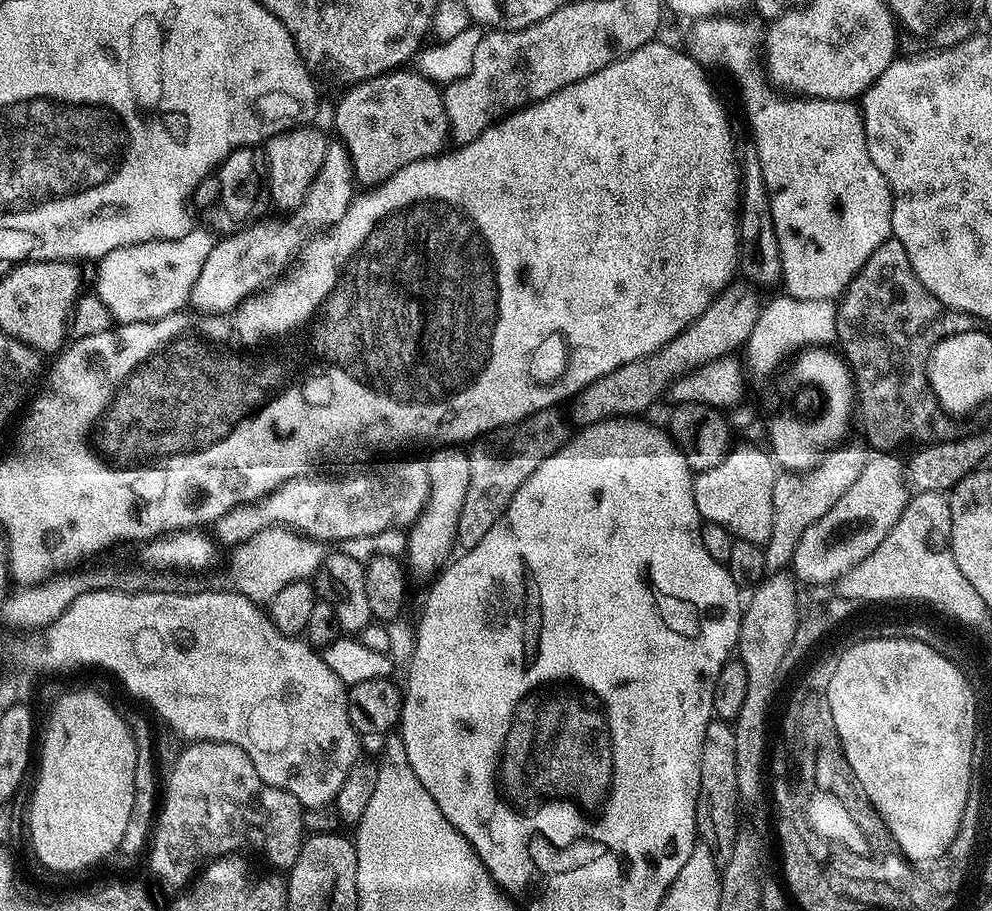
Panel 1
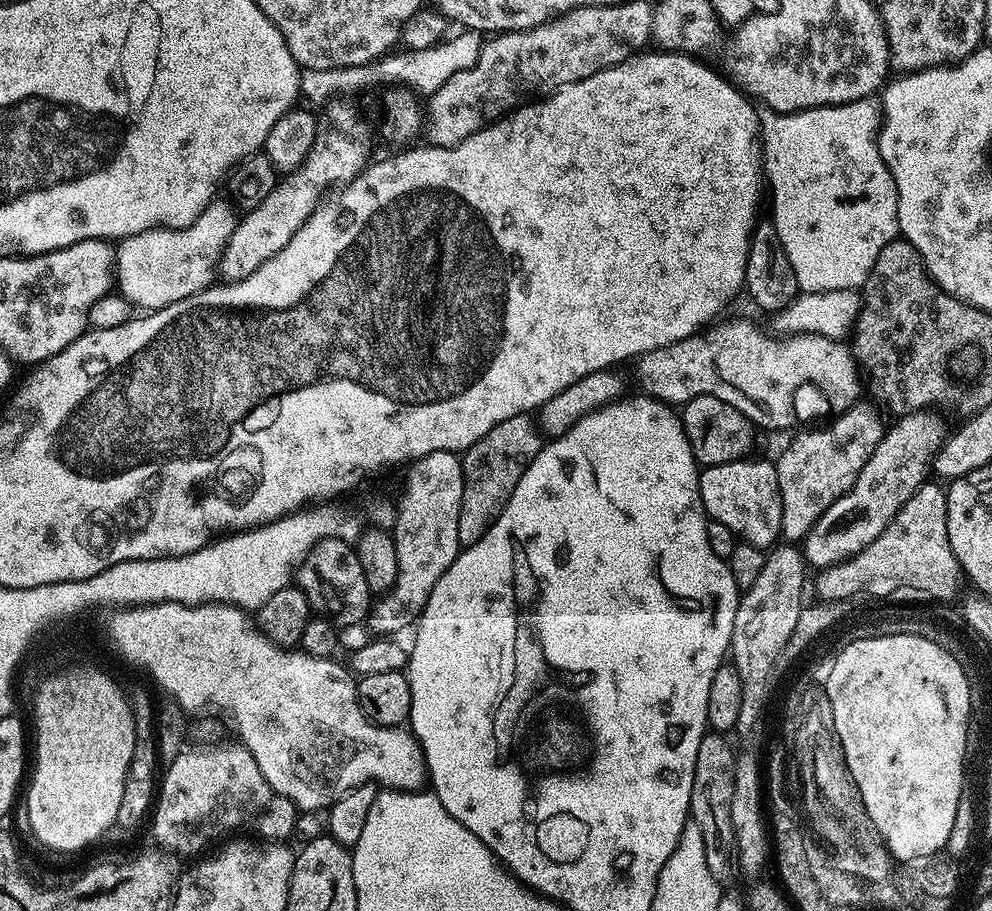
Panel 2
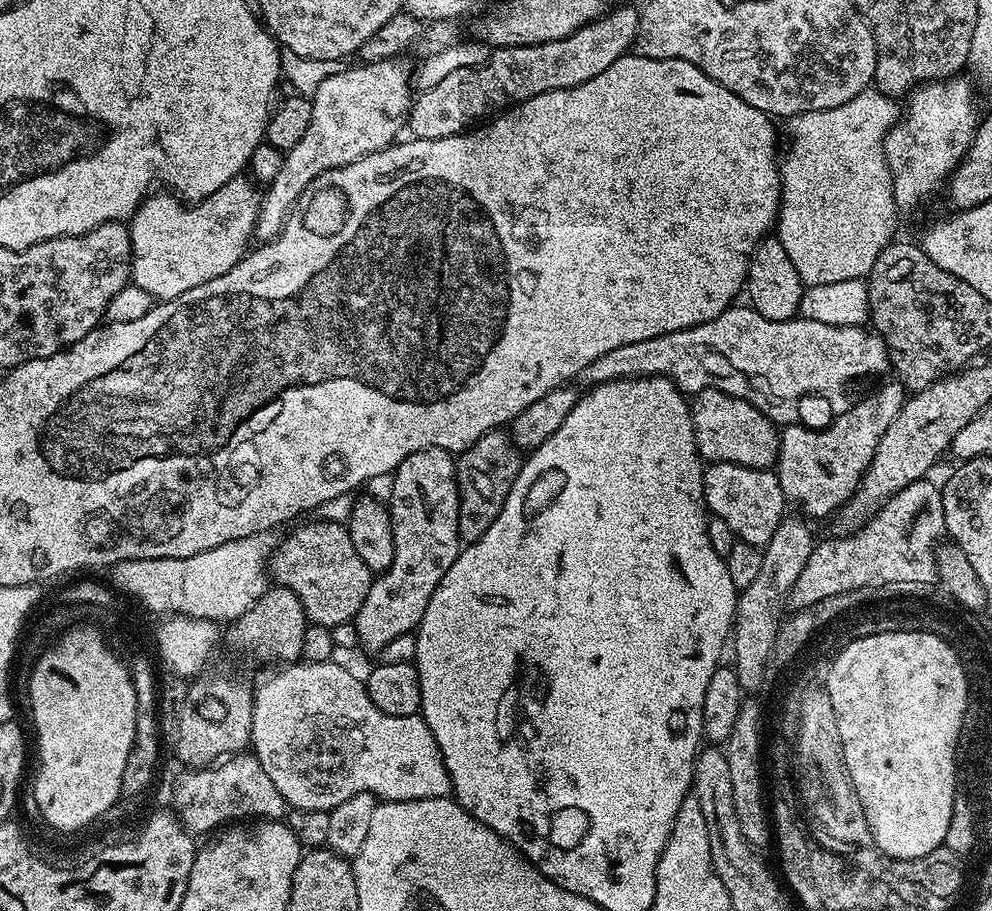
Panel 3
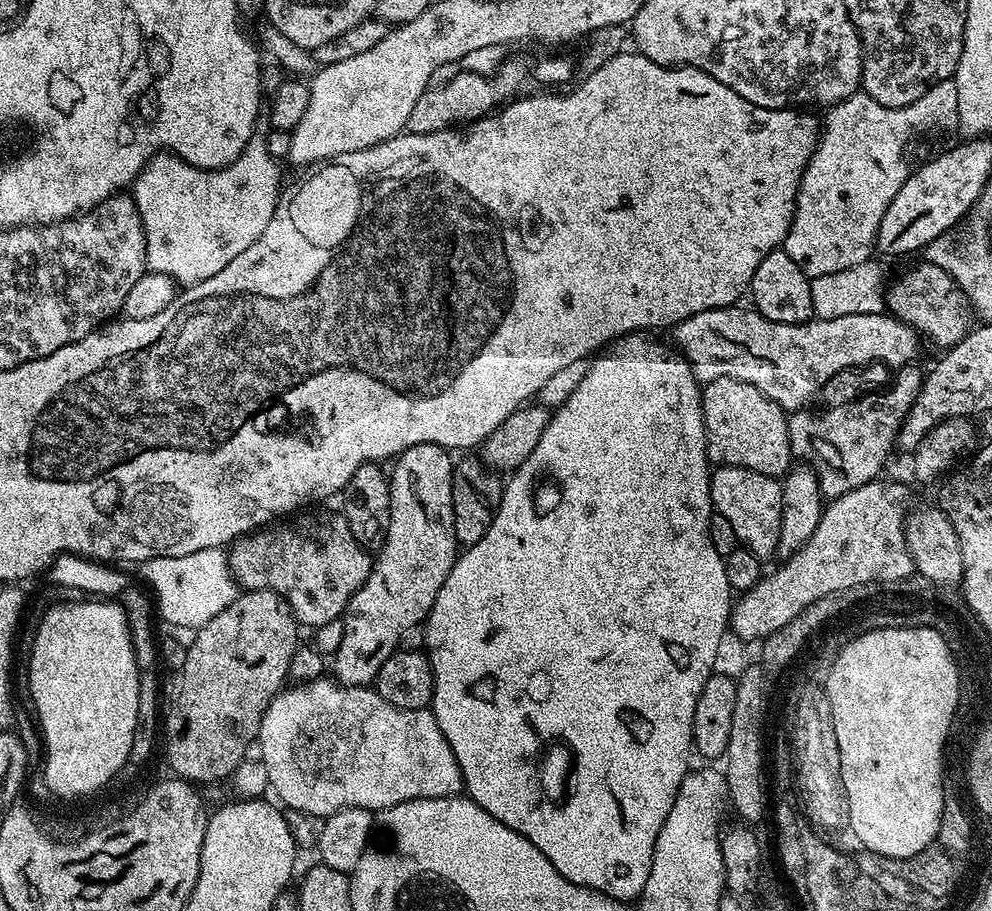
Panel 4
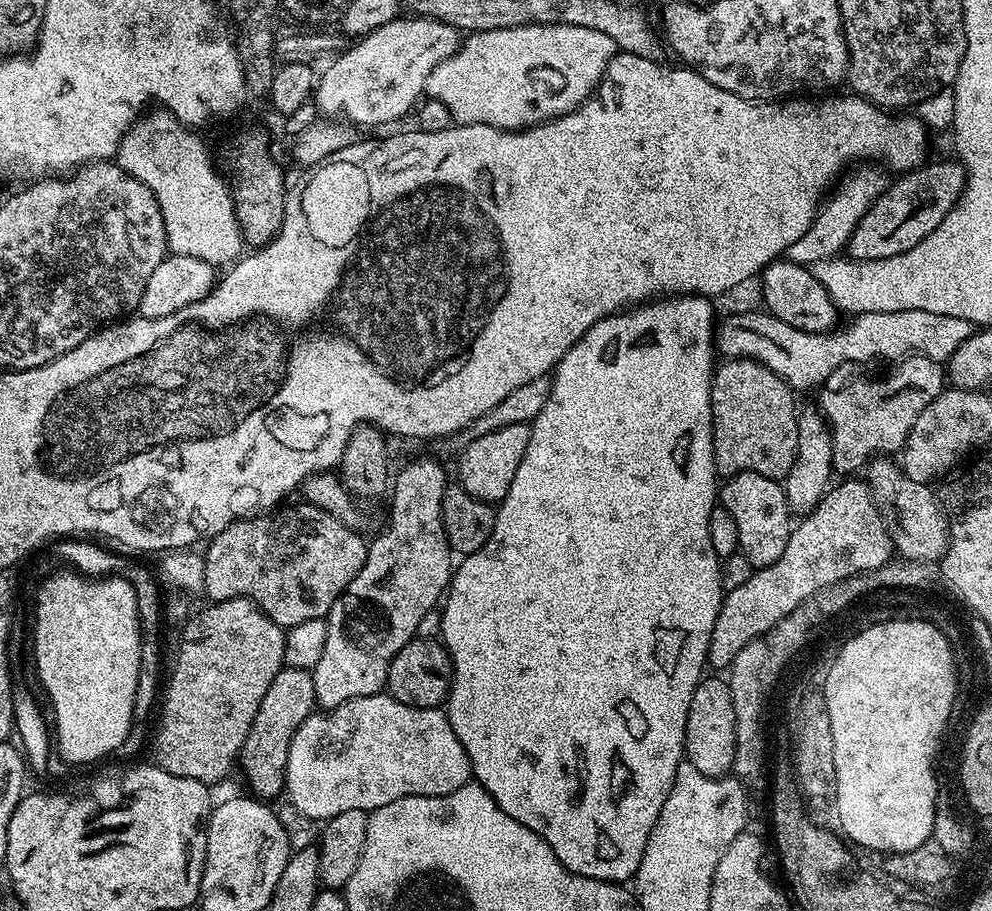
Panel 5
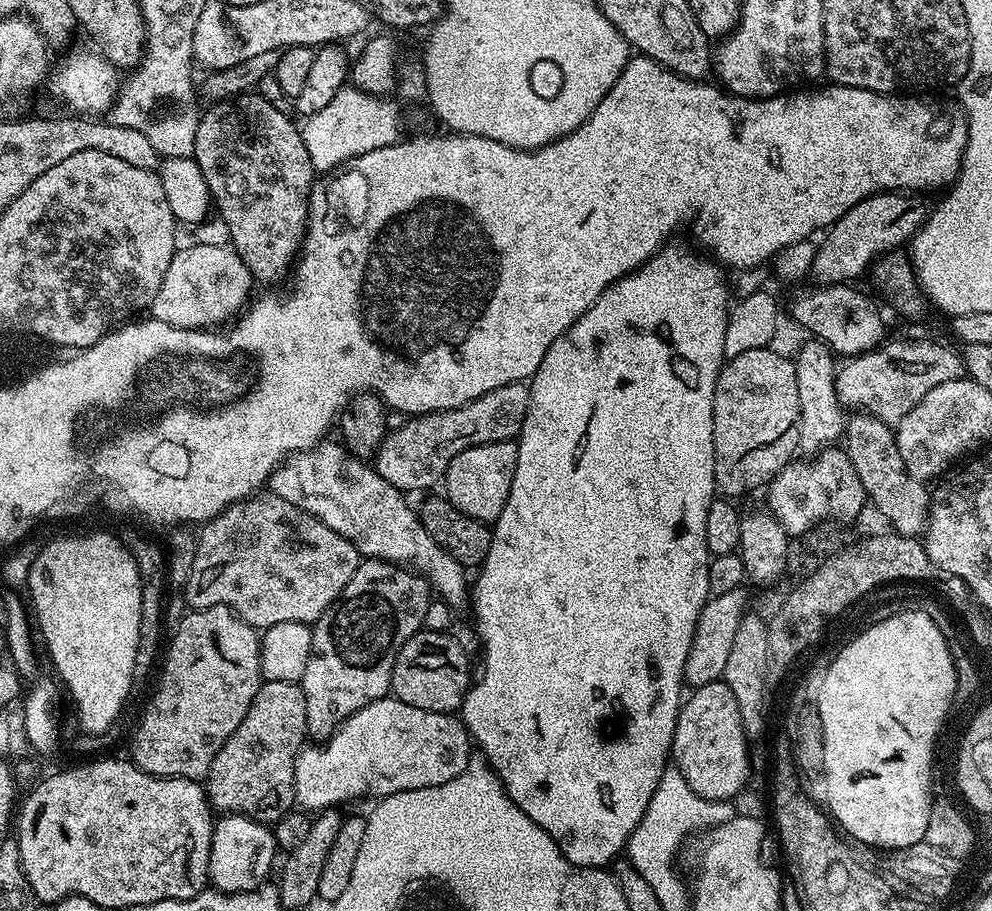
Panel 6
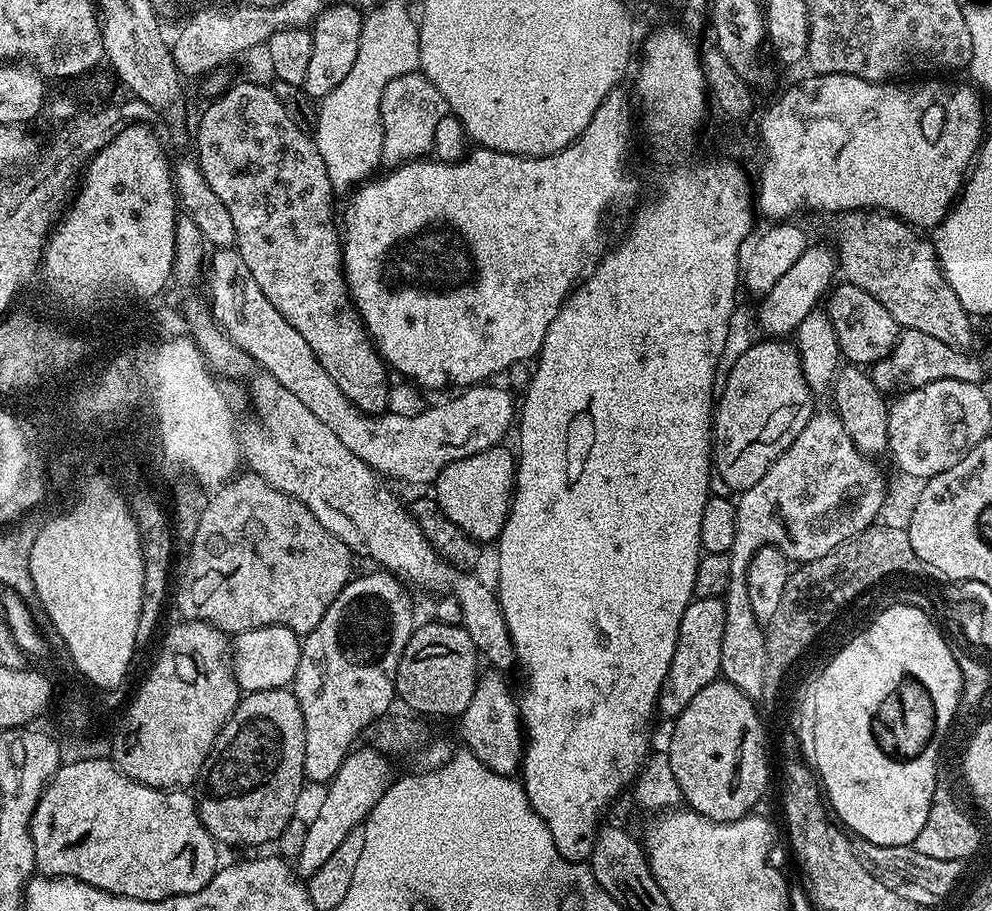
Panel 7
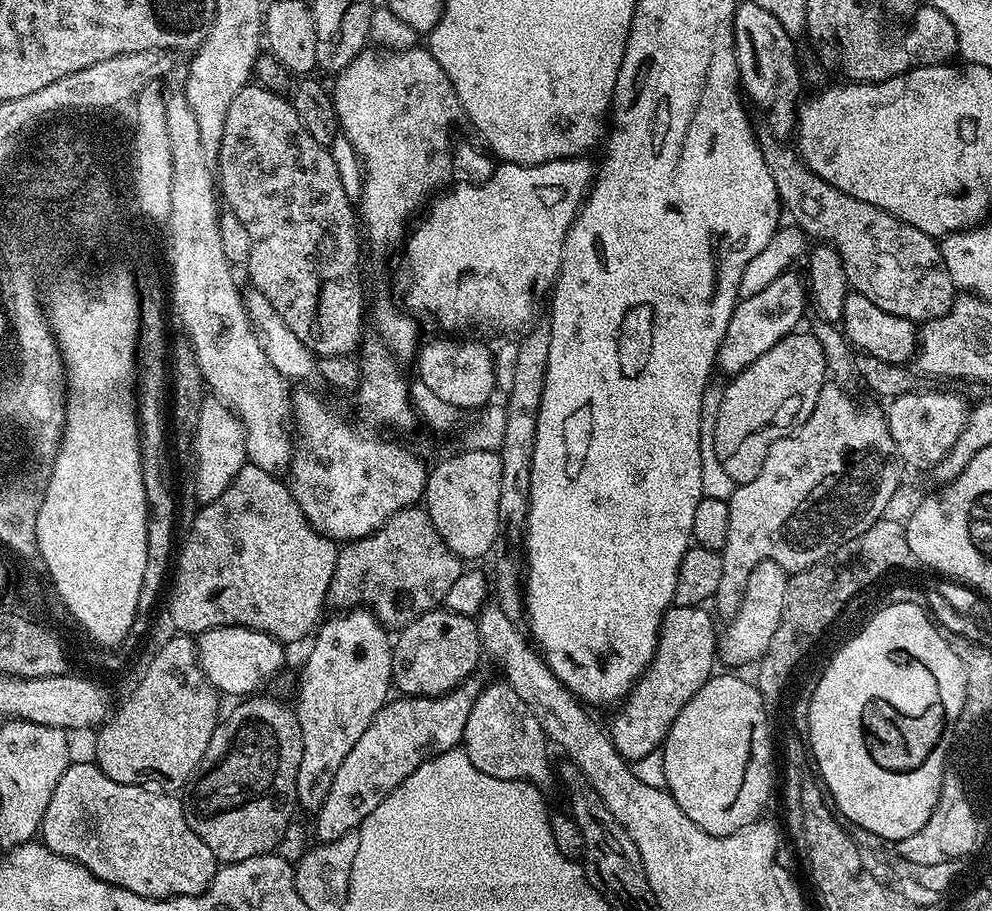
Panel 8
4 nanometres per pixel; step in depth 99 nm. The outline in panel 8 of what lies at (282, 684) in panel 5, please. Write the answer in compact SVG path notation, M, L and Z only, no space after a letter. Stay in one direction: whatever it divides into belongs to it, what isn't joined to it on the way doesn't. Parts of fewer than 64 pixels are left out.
M262 694L241 699L237 704L240 705L229 716L227 713L217 723L214 734L210 738L210 746L206 746L206 754L202 758L200 765L196 767L195 773L187 785L186 793L188 792L188 797L183 797L182 800L184 817L186 822L190 822L190 830L194 830L194 834L198 834L198 838L202 838L202 842L206 842L206 846L210 846L214 858L221 865L237 864L238 862L246 862L246 858L258 858L259 856L275 853L278 838L282 838L282 834L286 834L289 824L293 823L295 817L292 815L298 812L296 783L298 782L298 766L302 766L302 730L296 720L295 711L289 705L287 708L284 704L275 704L272 700L266 700L262 697Z

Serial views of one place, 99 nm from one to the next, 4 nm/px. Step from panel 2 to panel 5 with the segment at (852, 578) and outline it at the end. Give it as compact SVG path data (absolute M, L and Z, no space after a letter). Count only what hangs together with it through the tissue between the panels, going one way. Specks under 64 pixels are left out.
M844 478L840 485L837 483L835 486L829 487L828 491L824 493L824 497L818 502L818 506L813 510L811 514L803 517L793 527L792 531L788 533L788 541L786 542L786 550L782 550L782 558L778 558L778 562L774 562L770 566L765 568L758 568L753 571L750 578L746 578L746 582L742 582L742 586L738 586L738 590L730 590L723 597L720 613L716 619L716 625L714 626L714 634L710 638L710 646L708 647L708 664L711 667L727 670L730 666L730 662L734 662L734 654L738 654L738 650L742 650L742 646L746 646L751 640L758 640L768 634L769 630L783 618L783 616L791 616L795 610L795 607L806 599L810 598L818 590L822 590L823 587L836 584L842 579L848 579L851 576L856 576L864 572L873 572L882 565L889 563L893 559L894 549L892 547L892 538L888 535L888 527L884 525L884 520L880 516L880 511L876 509L876 503L872 497L872 492L868 489L867 483L863 479L852 480L856 478Z

